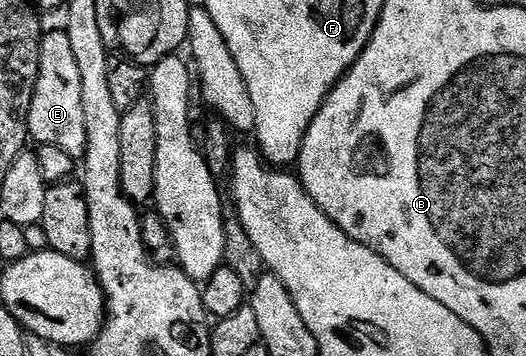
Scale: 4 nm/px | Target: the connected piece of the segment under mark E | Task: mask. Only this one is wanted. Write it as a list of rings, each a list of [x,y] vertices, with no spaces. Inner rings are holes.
[[[66,31],[44,34],[39,54],[39,76],[29,109],[27,129],[30,138],[34,142],[36,139],[36,144],[52,143],[57,149],[65,149],[69,157],[82,160],[87,134],[85,109],[81,109],[81,73],[77,69],[77,60],[73,57]]]

